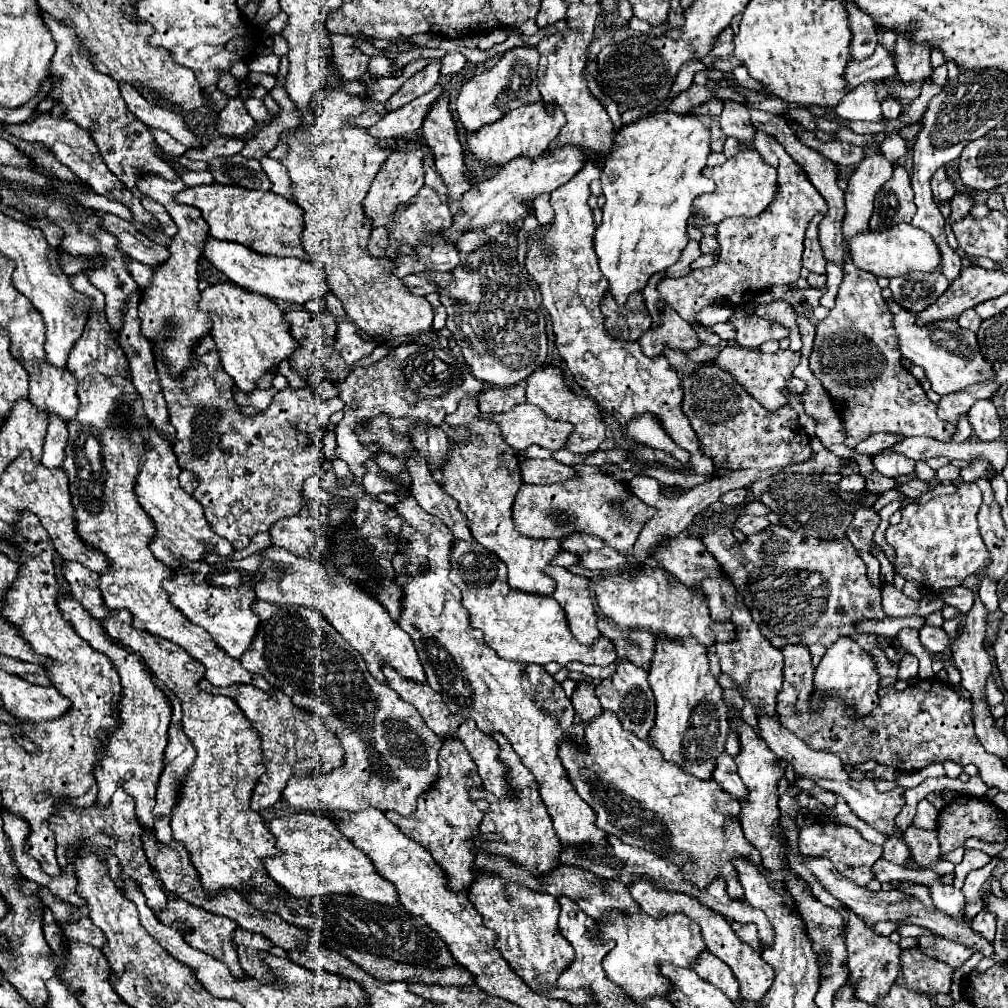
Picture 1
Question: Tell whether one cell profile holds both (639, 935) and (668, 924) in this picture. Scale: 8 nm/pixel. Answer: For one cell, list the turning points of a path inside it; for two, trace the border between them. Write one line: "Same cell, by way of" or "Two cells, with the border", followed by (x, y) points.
Same cell, by way of (653, 928)

